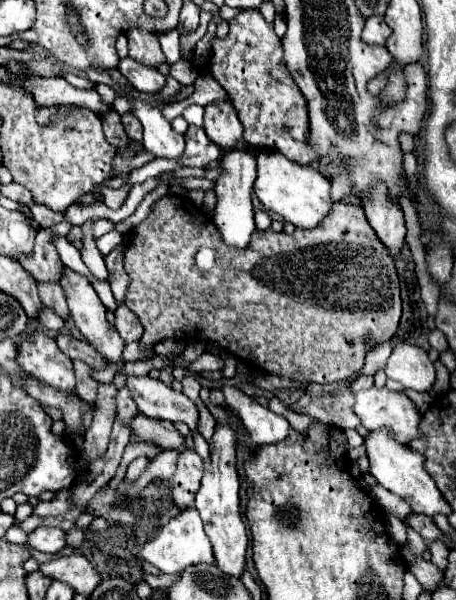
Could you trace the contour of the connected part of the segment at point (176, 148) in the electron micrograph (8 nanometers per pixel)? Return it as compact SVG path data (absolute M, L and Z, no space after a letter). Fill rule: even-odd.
M133 100L133 114L143 124L143 146L153 152L157 158L179 160L185 148L185 140L181 134L173 132L171 124L163 118L159 108L153 108L145 102Z

